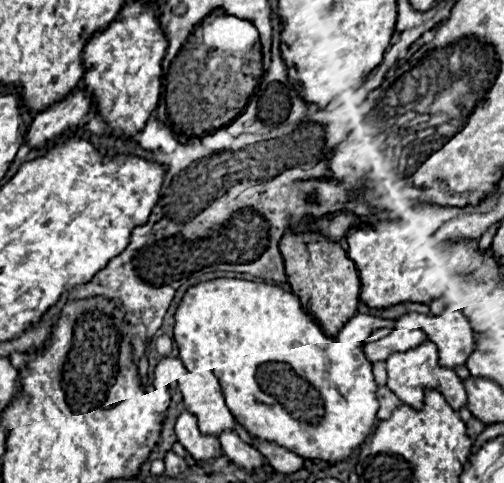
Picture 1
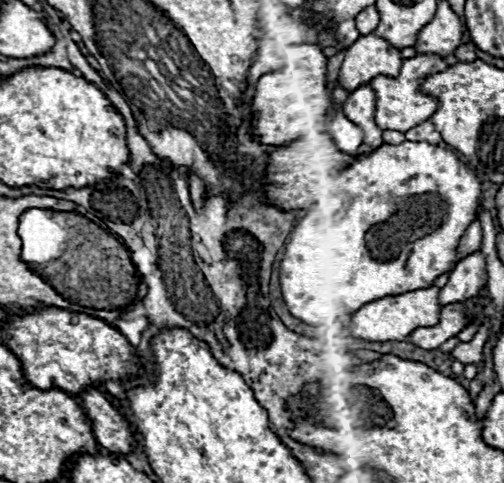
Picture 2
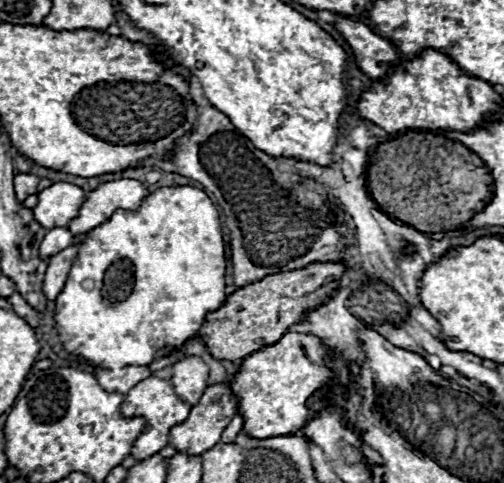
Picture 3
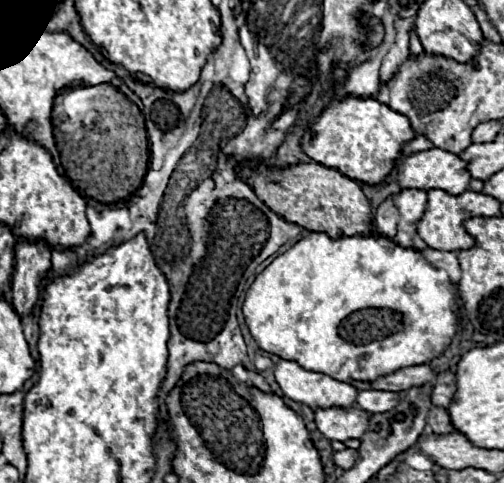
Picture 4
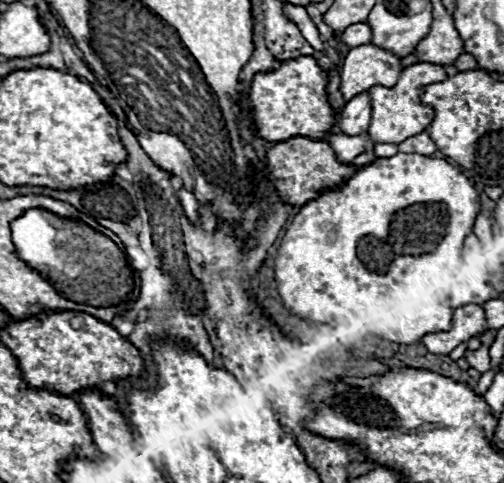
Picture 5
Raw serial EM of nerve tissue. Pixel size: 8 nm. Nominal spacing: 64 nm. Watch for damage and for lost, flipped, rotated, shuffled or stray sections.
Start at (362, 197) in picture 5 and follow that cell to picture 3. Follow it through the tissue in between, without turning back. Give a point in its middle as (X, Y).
(141, 283)

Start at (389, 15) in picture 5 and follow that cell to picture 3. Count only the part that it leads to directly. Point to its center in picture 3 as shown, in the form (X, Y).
(183, 473)

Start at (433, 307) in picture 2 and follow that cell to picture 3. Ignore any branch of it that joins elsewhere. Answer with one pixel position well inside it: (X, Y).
(96, 208)

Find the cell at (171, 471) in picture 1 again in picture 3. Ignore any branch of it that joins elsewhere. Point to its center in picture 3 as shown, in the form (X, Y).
(23, 186)

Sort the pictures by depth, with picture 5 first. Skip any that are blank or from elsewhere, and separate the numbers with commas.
5, 2, 1, 4, 3

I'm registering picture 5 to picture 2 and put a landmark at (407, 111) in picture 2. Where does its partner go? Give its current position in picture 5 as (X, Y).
(402, 123)

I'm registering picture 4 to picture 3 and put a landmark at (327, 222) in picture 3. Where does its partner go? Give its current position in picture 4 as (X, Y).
(192, 193)

